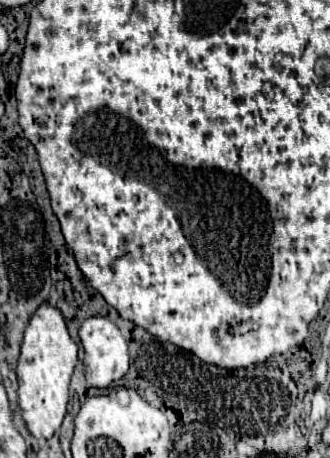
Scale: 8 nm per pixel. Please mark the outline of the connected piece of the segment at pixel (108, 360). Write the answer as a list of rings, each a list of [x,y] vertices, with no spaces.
[[[90,317],[82,323],[78,335],[84,347],[84,373],[92,387],[110,387],[114,381],[122,379],[128,373],[128,343],[110,319]]]

